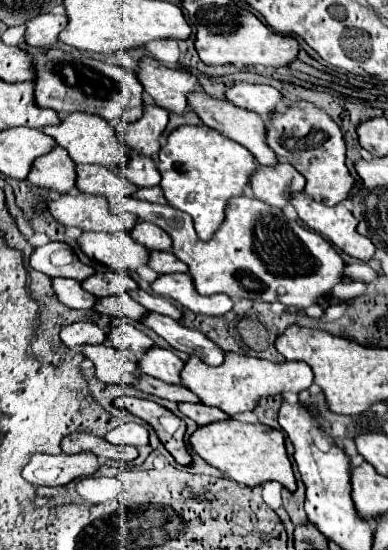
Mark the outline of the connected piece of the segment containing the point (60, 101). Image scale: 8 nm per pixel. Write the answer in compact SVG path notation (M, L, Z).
M47 50L47 54L35 62L37 78L35 78L35 100L41 108L53 108L61 116L73 112L97 114L107 122L125 118L127 122L135 122L145 112L145 98L143 86L137 76L129 74L127 70L93 60L79 50L61 52L61 50Z

